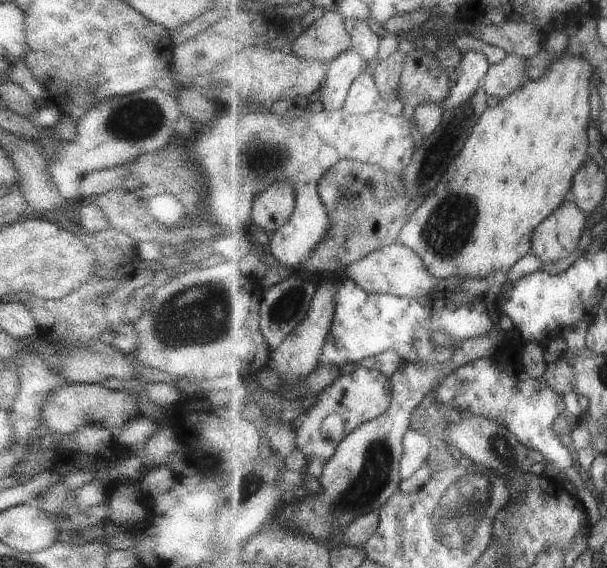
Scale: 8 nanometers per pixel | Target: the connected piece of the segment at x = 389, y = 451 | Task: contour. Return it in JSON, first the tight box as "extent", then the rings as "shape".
{"extent":[264,327,504,542],"shape":[[[491,327],[486,333],[462,341],[453,340],[440,329],[435,329],[430,335],[434,348],[437,351],[452,349],[453,358],[438,365],[407,363],[401,366],[391,376],[393,398],[389,408],[377,418],[359,425],[341,441],[333,458],[324,463],[323,472],[318,478],[322,487],[316,493],[309,492],[300,502],[293,500],[291,502],[295,503],[279,509],[264,528],[288,527],[295,535],[329,542],[335,530],[343,532],[356,518],[374,510],[379,511],[399,490],[403,481],[400,462],[404,452],[405,433],[410,429],[412,416],[417,414],[421,400],[446,374],[456,368],[483,357],[493,357],[500,346],[504,330]]]}

